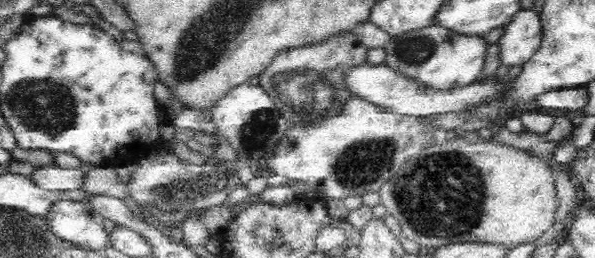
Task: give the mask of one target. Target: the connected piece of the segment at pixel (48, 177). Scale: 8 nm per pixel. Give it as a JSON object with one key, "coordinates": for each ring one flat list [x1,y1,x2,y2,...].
{"coordinates":[[53,165,35,169,31,177,43,190,70,192,83,189,86,174,80,168,67,169]]}

